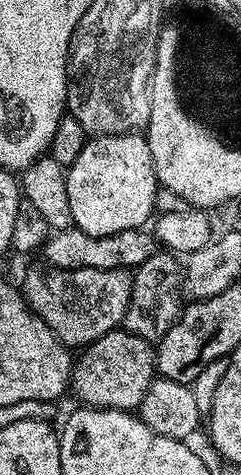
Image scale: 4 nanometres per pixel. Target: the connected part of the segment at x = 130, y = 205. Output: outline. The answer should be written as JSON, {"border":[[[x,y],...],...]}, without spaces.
{"border":[[[143,134],[89,138],[82,153],[78,153],[78,161],[67,168],[66,174],[72,222],[81,231],[94,237],[106,237],[143,228],[144,222],[153,218],[158,184],[150,157],[150,145]]]}

